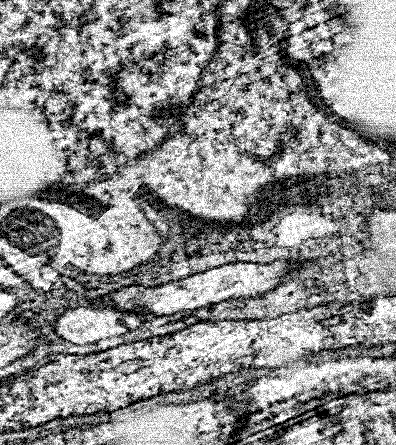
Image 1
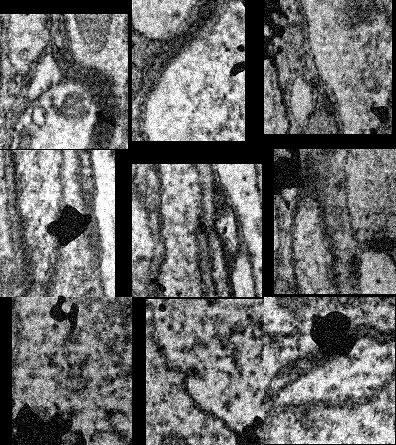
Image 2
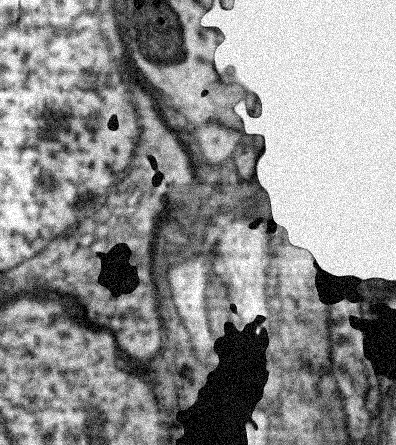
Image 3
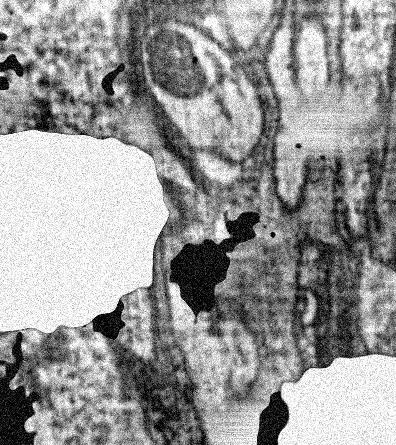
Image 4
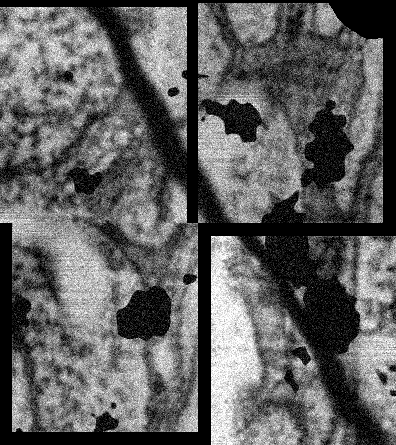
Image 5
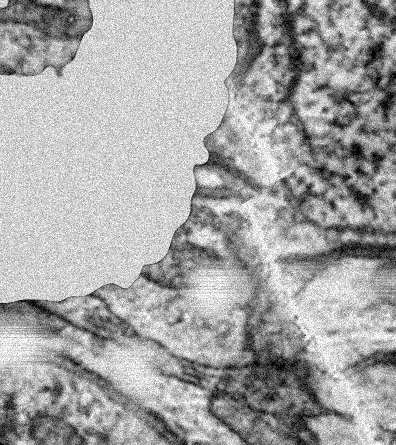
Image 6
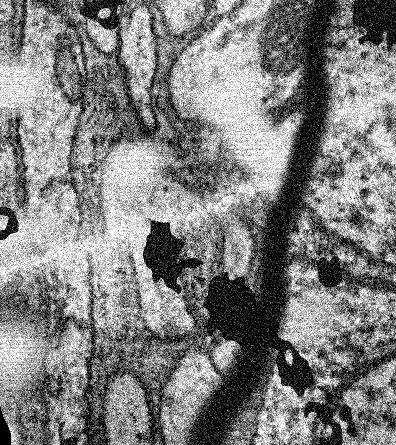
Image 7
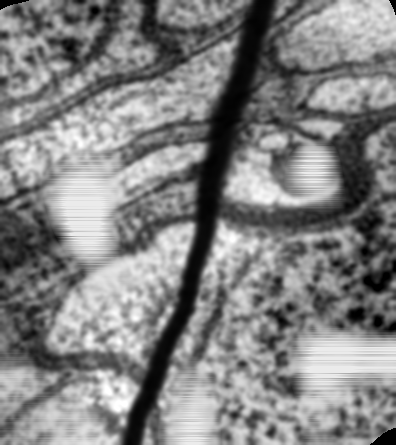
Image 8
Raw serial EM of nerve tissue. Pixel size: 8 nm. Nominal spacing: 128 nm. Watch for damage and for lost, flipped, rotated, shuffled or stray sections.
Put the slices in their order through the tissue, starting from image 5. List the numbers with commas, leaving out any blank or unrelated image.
5, 6, 7, 3, 4, 1, 8, 2

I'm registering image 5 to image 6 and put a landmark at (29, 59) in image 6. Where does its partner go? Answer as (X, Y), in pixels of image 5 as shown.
(128, 405)

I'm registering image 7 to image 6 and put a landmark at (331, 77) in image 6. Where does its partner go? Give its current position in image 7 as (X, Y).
(351, 182)

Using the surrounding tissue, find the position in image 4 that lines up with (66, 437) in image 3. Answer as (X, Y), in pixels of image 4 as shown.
(62, 419)

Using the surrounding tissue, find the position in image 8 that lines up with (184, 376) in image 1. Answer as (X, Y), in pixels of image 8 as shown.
(212, 63)

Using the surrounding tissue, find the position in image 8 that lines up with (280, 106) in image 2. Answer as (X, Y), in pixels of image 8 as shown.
(21, 270)

